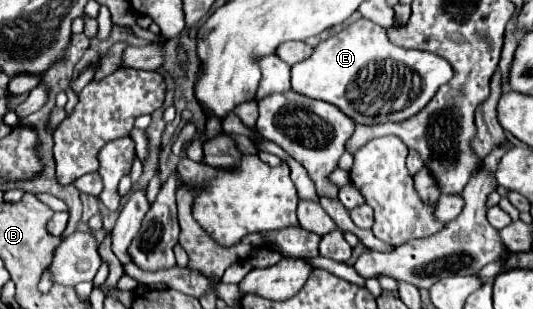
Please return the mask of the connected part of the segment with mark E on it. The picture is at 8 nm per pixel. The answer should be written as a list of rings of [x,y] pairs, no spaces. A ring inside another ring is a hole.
[[[361,18],[349,24],[339,34],[319,42],[307,60],[291,66],[291,90],[307,98],[317,98],[337,106],[341,112],[351,116],[357,124],[383,124],[383,122],[401,122],[407,120],[409,116],[415,116],[435,96],[439,86],[451,80],[451,76],[453,76],[453,66],[439,54],[393,46],[385,36],[385,28],[373,24],[371,20]]]

